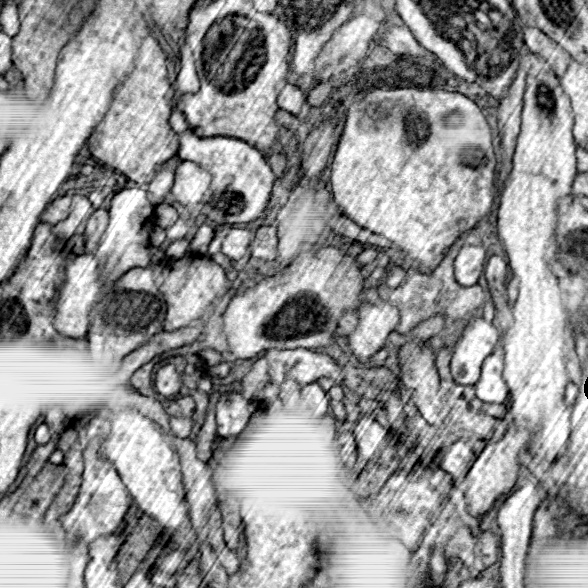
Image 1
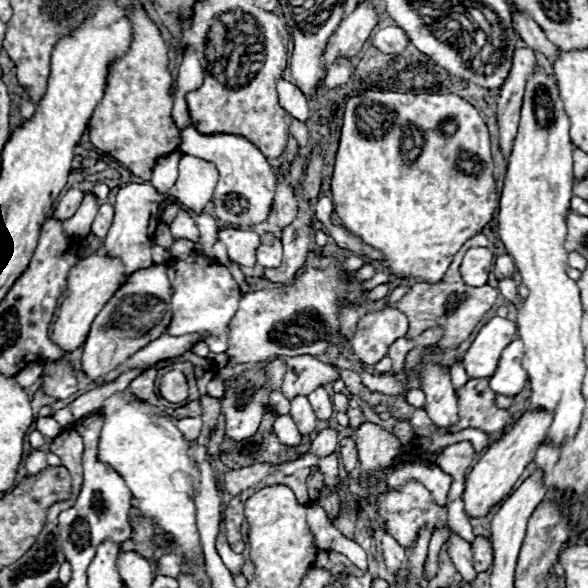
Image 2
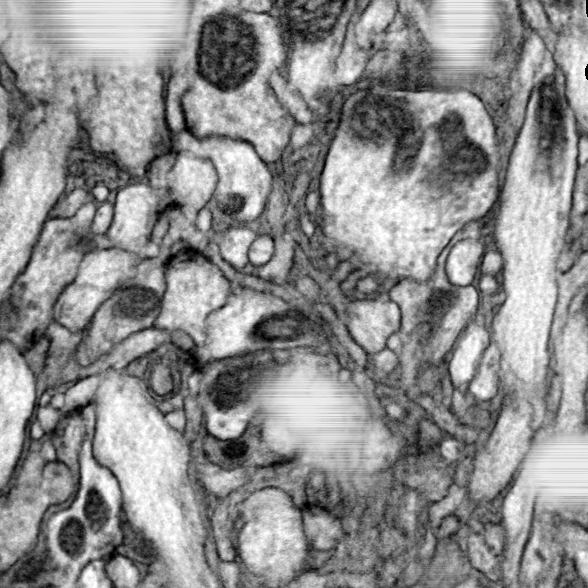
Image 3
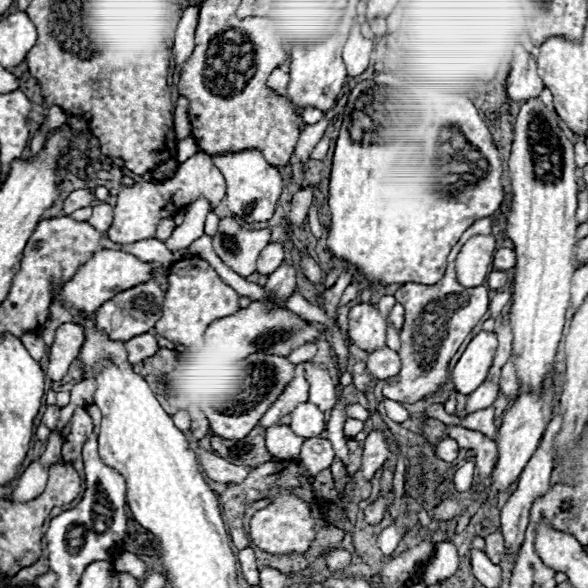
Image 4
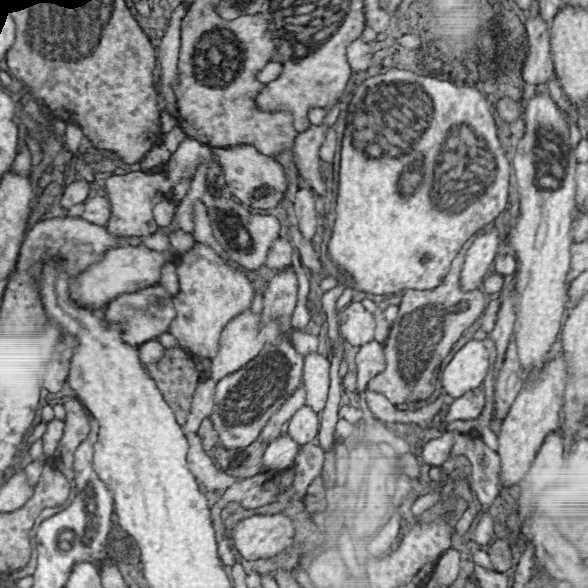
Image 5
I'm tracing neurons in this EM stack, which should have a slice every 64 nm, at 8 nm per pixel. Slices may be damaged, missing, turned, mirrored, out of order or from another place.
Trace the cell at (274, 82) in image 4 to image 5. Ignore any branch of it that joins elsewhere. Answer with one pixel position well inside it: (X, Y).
(270, 73)

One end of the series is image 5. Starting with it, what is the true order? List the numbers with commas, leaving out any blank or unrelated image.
5, 4, 3, 2, 1

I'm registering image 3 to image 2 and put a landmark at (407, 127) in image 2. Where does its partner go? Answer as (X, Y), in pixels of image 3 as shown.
(409, 123)

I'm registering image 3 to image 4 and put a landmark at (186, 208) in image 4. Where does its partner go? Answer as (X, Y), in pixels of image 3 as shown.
(181, 202)

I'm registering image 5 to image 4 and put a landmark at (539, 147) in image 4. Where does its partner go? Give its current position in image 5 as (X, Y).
(543, 141)

